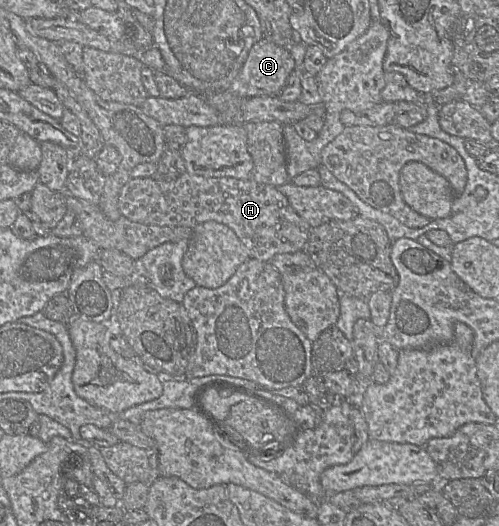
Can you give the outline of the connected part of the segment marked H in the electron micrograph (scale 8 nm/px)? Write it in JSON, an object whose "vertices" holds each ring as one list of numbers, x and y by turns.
{"vertices":[[185,172,173,181,158,181,153,177,131,178,121,189,118,209,133,222,157,226,183,226,193,229,197,224,216,221,231,228,249,251,250,257,270,261,276,254,303,250,311,226,290,205,276,186,258,183,252,178,204,177]]}

